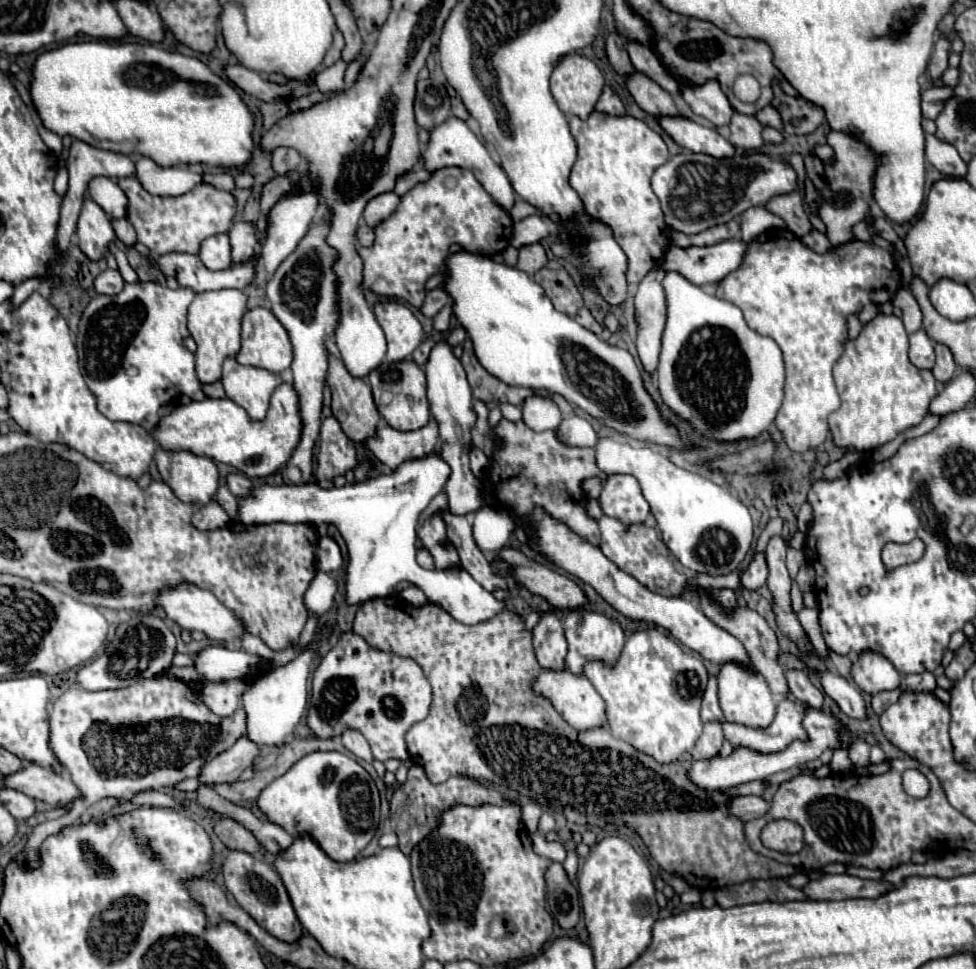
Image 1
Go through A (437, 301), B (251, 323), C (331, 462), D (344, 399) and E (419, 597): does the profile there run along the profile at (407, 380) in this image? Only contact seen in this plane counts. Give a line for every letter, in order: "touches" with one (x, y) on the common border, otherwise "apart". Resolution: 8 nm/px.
A: apart
B: apart
C: apart
D: touches (373, 399)
E: apart

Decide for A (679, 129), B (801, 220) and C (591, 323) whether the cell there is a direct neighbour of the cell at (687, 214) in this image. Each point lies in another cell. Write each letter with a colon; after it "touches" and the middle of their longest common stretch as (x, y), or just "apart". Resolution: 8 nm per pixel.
A: touches (709, 154)
B: touches (779, 194)
C: apart

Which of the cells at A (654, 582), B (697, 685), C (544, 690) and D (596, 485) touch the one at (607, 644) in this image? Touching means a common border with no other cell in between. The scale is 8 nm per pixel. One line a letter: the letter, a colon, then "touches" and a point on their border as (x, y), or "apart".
A: apart
B: touches (603, 660)
C: touches (571, 670)
D: apart

